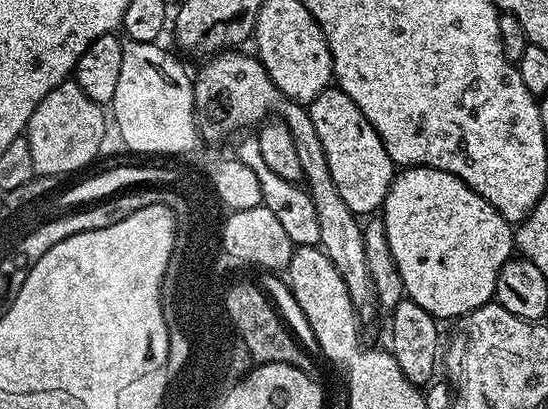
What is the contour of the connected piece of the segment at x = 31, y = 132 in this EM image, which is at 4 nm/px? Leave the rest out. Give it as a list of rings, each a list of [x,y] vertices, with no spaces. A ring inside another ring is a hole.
[[[68,78],[63,84],[57,84],[49,94],[32,110],[32,118],[26,124],[25,138],[28,147],[32,149],[32,166],[39,177],[51,176],[59,178],[66,176],[69,172],[78,172],[85,164],[90,164],[94,159],[99,159],[99,150],[101,138],[104,136],[104,130],[108,123],[107,113],[103,105],[92,102],[84,90],[73,78]]]

